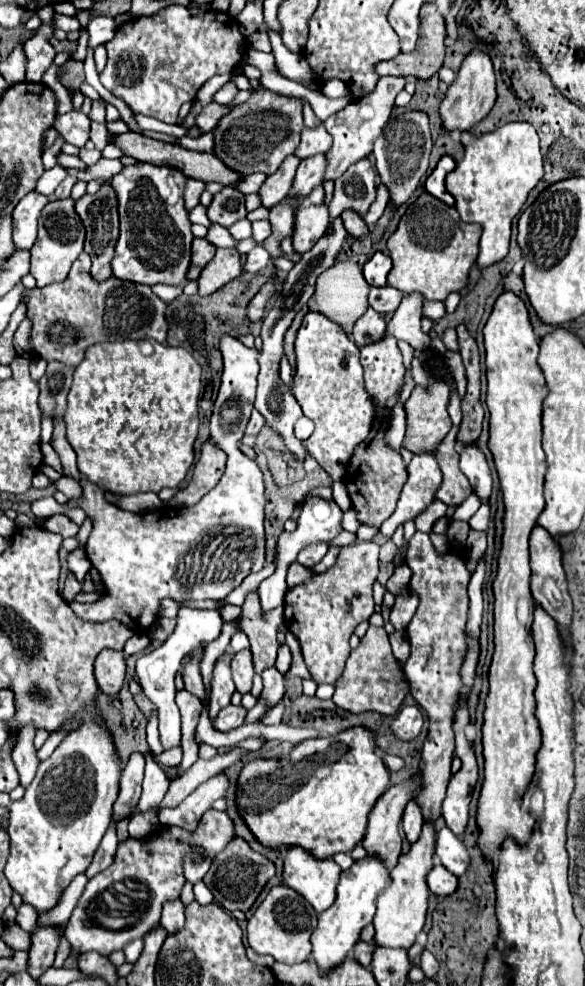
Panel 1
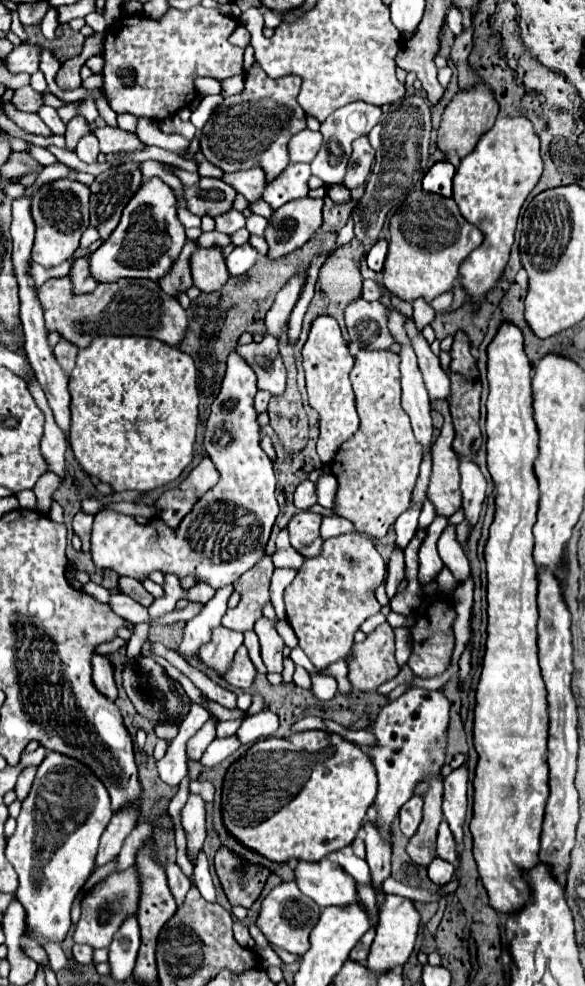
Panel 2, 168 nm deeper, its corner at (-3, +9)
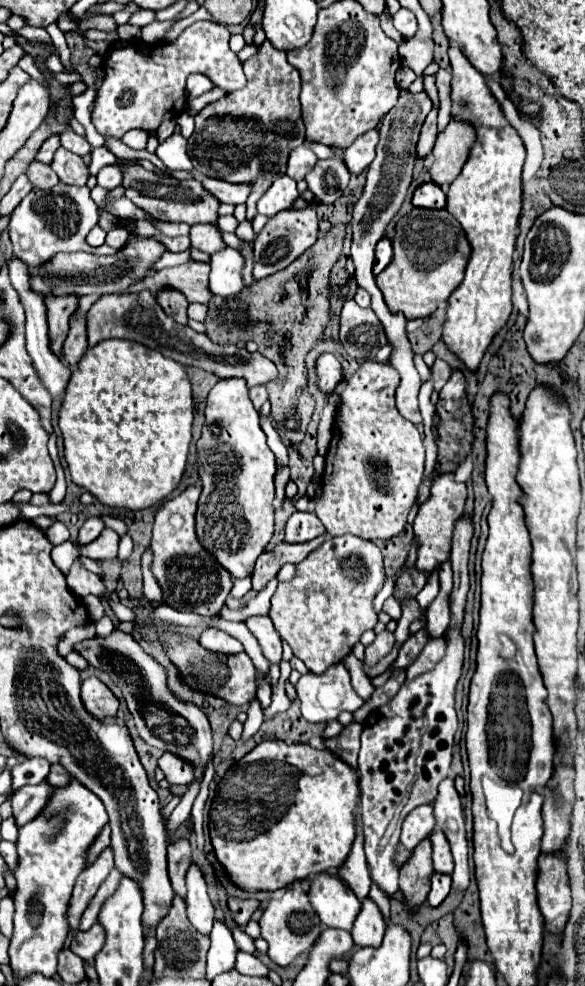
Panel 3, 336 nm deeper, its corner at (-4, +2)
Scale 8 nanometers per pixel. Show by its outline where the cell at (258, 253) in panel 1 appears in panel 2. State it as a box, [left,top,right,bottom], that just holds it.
[226,243,256,277]

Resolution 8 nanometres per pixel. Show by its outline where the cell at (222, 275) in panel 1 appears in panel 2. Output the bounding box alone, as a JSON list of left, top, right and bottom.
[190,247,230,293]

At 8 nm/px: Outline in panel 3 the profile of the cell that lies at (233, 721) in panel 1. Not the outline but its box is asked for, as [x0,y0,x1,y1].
[159,752,195,784]

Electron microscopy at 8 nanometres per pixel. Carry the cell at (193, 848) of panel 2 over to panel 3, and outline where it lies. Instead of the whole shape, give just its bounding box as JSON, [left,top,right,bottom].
[185,862,213,934]

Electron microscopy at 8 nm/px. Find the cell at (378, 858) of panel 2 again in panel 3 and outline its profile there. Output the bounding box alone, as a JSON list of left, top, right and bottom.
[353,896,385,946]

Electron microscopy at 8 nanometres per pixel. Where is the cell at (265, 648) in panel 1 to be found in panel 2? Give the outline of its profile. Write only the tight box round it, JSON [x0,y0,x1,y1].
[222,555,274,631]

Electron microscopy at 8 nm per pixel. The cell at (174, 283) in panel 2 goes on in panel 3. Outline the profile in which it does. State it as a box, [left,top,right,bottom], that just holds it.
[157,288,187,324]

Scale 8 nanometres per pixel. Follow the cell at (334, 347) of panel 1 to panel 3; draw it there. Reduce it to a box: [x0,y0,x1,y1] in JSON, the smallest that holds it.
[315,352,345,408]

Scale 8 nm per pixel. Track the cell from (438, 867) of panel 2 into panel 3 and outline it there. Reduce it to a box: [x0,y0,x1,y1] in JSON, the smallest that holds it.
[427,872,451,906]

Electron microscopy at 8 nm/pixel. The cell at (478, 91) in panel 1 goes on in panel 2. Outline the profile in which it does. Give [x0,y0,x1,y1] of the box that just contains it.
[436,85,498,159]

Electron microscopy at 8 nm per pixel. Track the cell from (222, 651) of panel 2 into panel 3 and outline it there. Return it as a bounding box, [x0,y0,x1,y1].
[199,628,243,654]

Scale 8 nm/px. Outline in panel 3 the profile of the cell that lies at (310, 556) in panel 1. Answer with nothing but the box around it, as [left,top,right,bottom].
[285,512,325,544]

